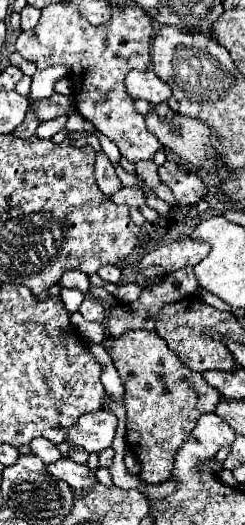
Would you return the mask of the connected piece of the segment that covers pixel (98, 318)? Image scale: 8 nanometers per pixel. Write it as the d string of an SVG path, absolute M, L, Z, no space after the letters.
M86 298L80 306L80 314L90 322L104 322L106 308L96 298Z

